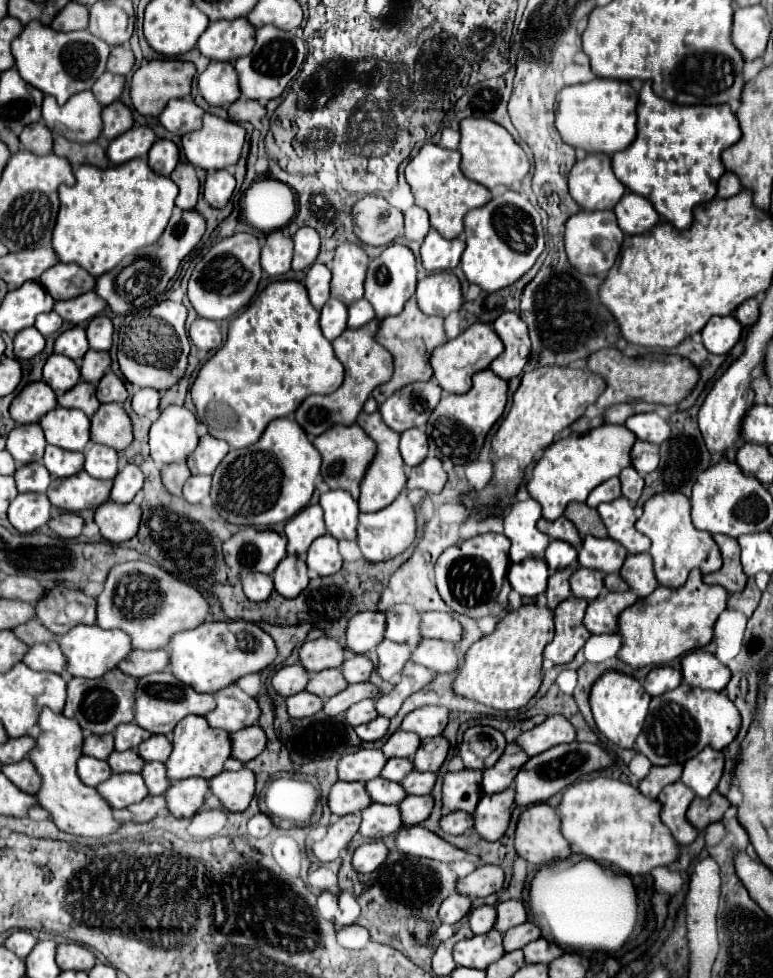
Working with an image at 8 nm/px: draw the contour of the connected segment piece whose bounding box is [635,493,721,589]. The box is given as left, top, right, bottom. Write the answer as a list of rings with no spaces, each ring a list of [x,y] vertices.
[[[659,493],[653,495],[645,507],[641,519],[635,523],[637,531],[651,539],[649,555],[655,565],[655,575],[659,585],[669,589],[679,589],[685,585],[685,579],[691,569],[699,569],[703,575],[715,573],[721,569],[721,553],[717,543],[709,533],[695,529],[691,523],[691,505],[689,499],[681,493]]]

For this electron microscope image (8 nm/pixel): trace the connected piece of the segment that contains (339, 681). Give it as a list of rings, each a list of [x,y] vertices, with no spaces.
[[[323,669],[321,673],[313,673],[307,681],[305,691],[321,697],[321,699],[329,699],[333,695],[337,695],[339,691],[343,691],[347,687],[347,681],[343,679],[339,669]]]

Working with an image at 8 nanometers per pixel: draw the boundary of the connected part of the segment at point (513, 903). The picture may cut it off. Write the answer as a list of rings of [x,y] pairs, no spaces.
[[[511,899],[511,901],[503,901],[497,905],[497,921],[495,921],[495,929],[499,933],[505,933],[507,929],[521,925],[527,921],[527,913],[521,901]]]

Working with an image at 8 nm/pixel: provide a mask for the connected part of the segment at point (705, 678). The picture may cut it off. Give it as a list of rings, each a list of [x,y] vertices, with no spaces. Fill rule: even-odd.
[[[707,651],[687,653],[681,659],[681,671],[687,685],[711,691],[723,691],[731,679],[729,669]]]

